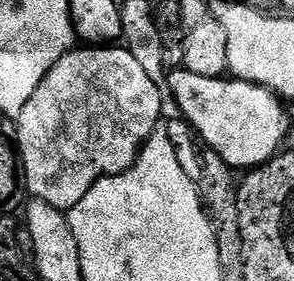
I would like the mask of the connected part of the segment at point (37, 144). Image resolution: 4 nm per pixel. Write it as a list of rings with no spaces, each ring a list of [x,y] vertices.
[[[78,45],[66,52],[60,57],[60,61],[56,61],[56,65],[52,65],[52,69],[44,77],[44,81],[40,83],[36,89],[36,93],[32,93],[32,97],[28,101],[28,105],[24,105],[24,109],[16,116],[16,142],[18,145],[18,153],[22,165],[22,173],[24,176],[24,187],[27,192],[34,194],[33,198],[40,203],[52,205],[58,211],[69,213],[80,200],[88,193],[88,189],[92,189],[92,185],[96,185],[96,181],[107,179],[110,175],[123,175],[138,159],[142,147],[150,140],[152,133],[159,130],[160,124],[163,122],[161,115],[161,95],[160,89],[157,88],[155,82],[144,73],[143,66],[139,64],[129,53],[128,49],[123,45]]]

